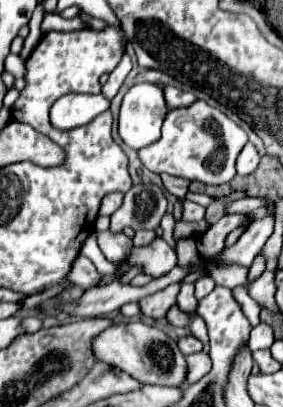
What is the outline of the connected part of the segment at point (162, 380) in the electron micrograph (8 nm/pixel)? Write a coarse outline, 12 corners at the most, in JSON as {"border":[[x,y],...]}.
{"border":[[116,324],[98,360],[142,384],[180,388],[186,356],[162,330]]}

